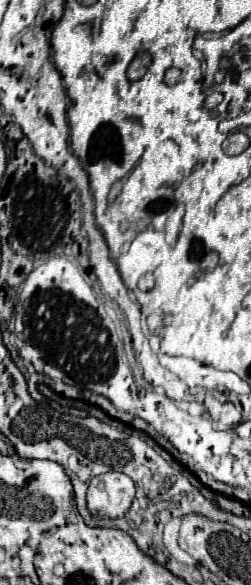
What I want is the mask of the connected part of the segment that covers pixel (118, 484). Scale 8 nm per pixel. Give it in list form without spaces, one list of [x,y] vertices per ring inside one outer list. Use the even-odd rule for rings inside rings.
[[[109,471],[91,479],[87,491],[87,505],[91,513],[119,517],[125,515],[125,511],[131,507],[133,497],[135,497],[133,481],[119,471]]]

